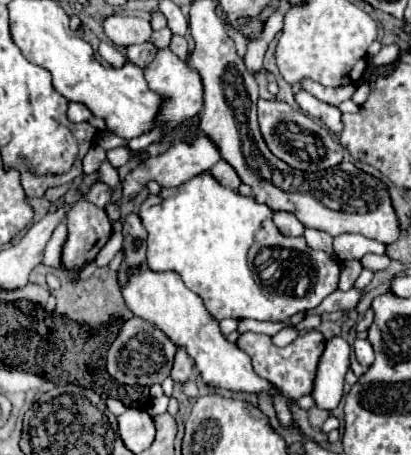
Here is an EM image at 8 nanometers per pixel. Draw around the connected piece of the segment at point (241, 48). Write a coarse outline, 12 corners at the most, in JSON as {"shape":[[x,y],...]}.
{"shape":[[227,23],[225,29],[229,31],[231,39],[235,41],[237,55],[245,57],[247,39],[239,37],[235,29],[231,29]]}

